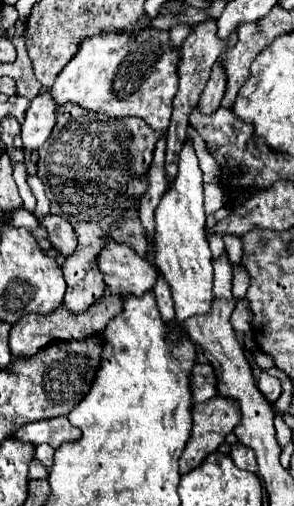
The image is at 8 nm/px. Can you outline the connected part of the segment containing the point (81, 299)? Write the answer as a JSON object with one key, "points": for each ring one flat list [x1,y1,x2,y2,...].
{"points":[[62,104,58,108,58,122,38,150,38,178,46,186,50,214,66,218,78,236,76,252,62,266,68,284,64,296,68,310,88,310,90,304,102,298,106,284,96,258,106,248,110,236,118,236,120,244,130,244,140,258,148,256,148,238,138,218,136,198,128,196,126,190,130,178,148,170,158,138,160,132,150,130,140,118,110,118,102,112,84,110,78,104]]}

